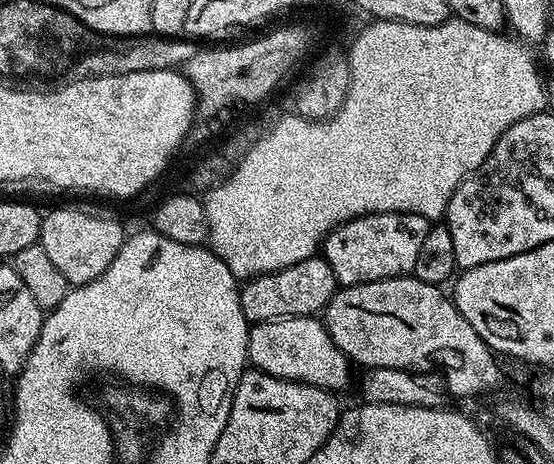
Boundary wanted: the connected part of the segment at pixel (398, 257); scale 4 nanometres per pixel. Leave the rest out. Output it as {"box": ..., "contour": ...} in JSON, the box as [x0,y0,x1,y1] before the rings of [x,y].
{"box":[322,213,430,287],"contour":[[[378,213],[363,215],[335,227],[322,244],[322,257],[334,269],[340,287],[353,287],[359,283],[403,279],[412,275],[414,261],[422,250],[430,220],[414,213]]]}

